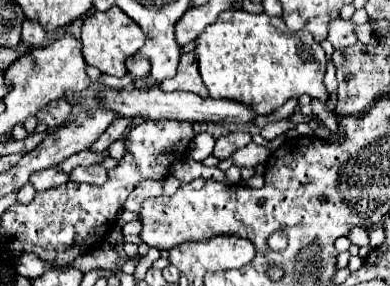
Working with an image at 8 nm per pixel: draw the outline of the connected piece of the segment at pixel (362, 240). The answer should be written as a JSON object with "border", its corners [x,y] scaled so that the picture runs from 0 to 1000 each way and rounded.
{"border":[[[910,794],[910,801],[895,808],[890,829],[895,829],[900,850],[910,850],[910,857],[921,857],[921,864],[941,864],[941,857],[946,857],[946,815],[941,815],[941,801]]]}

